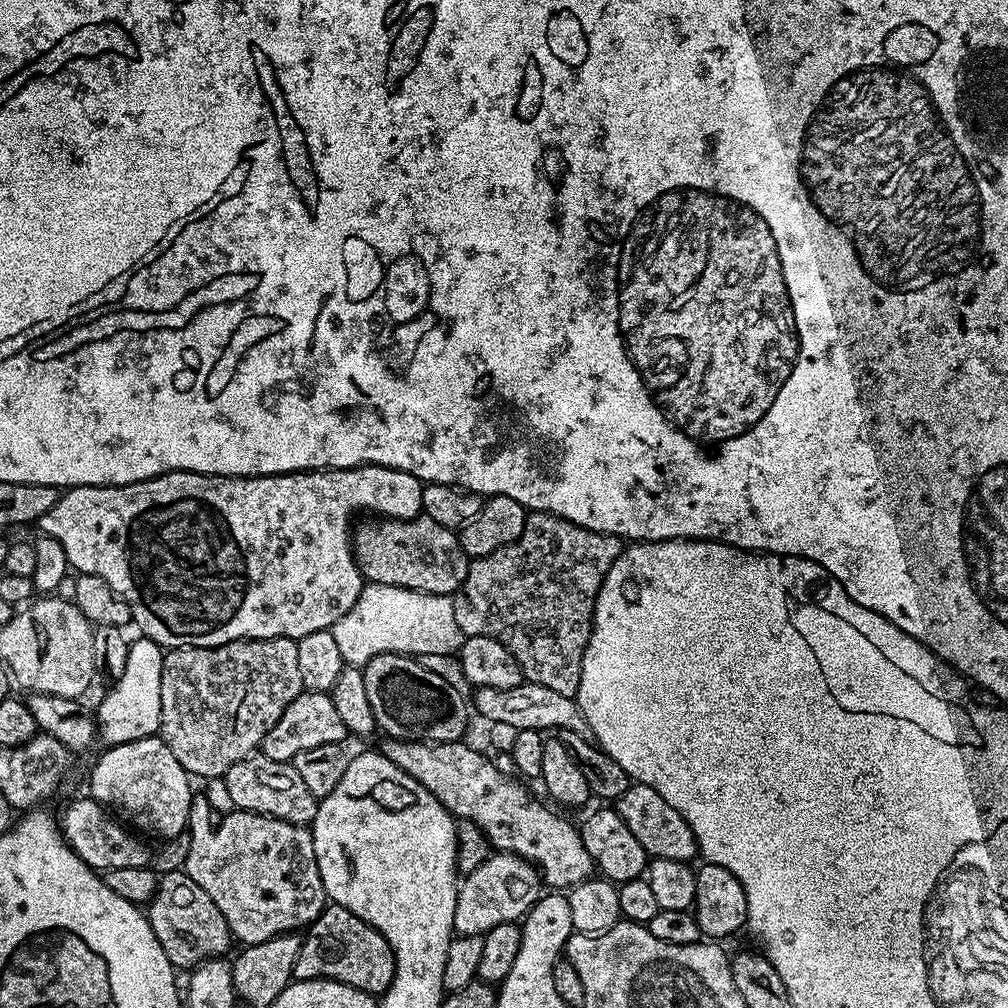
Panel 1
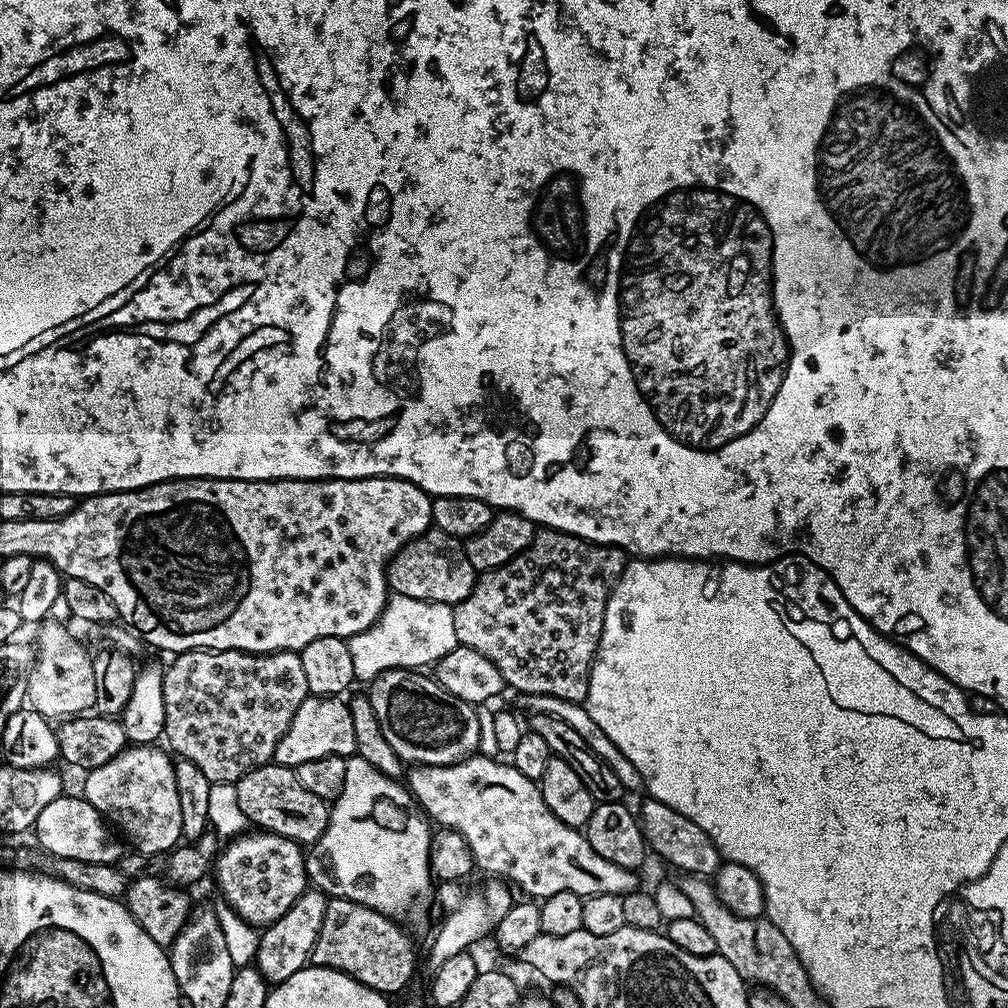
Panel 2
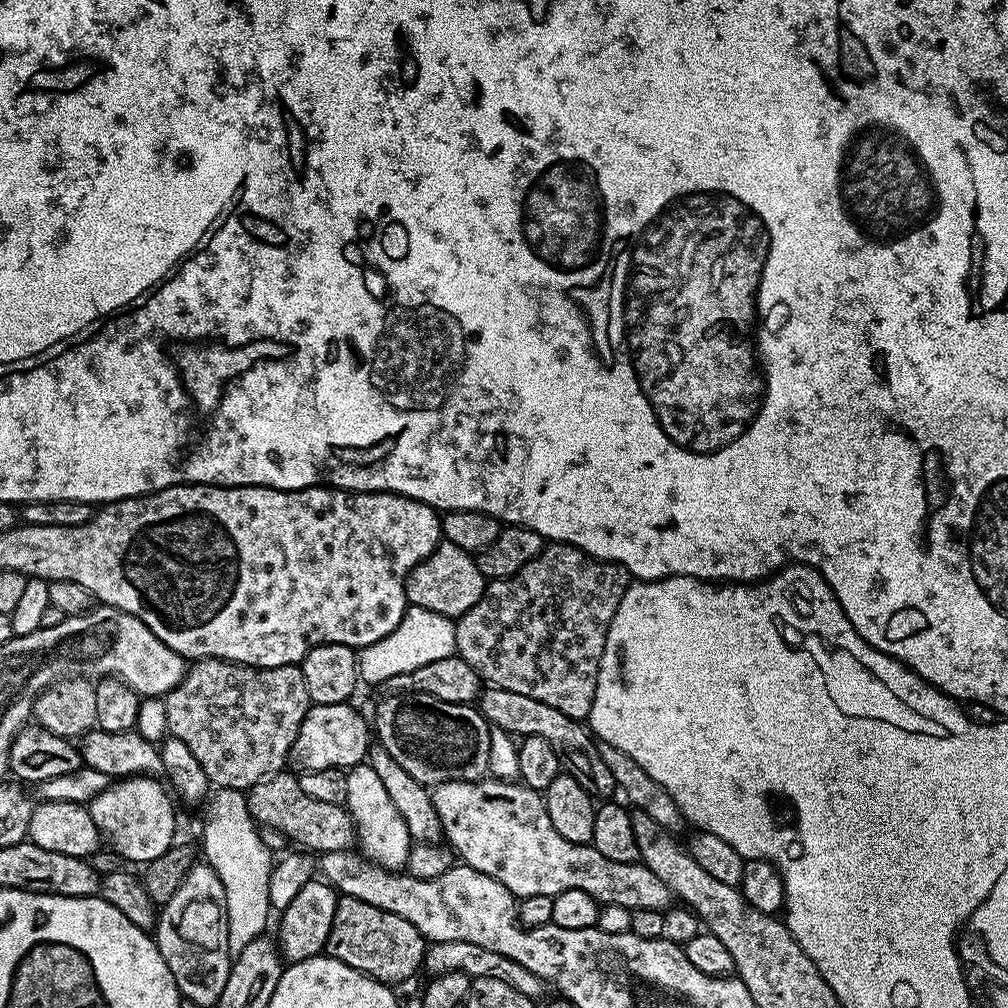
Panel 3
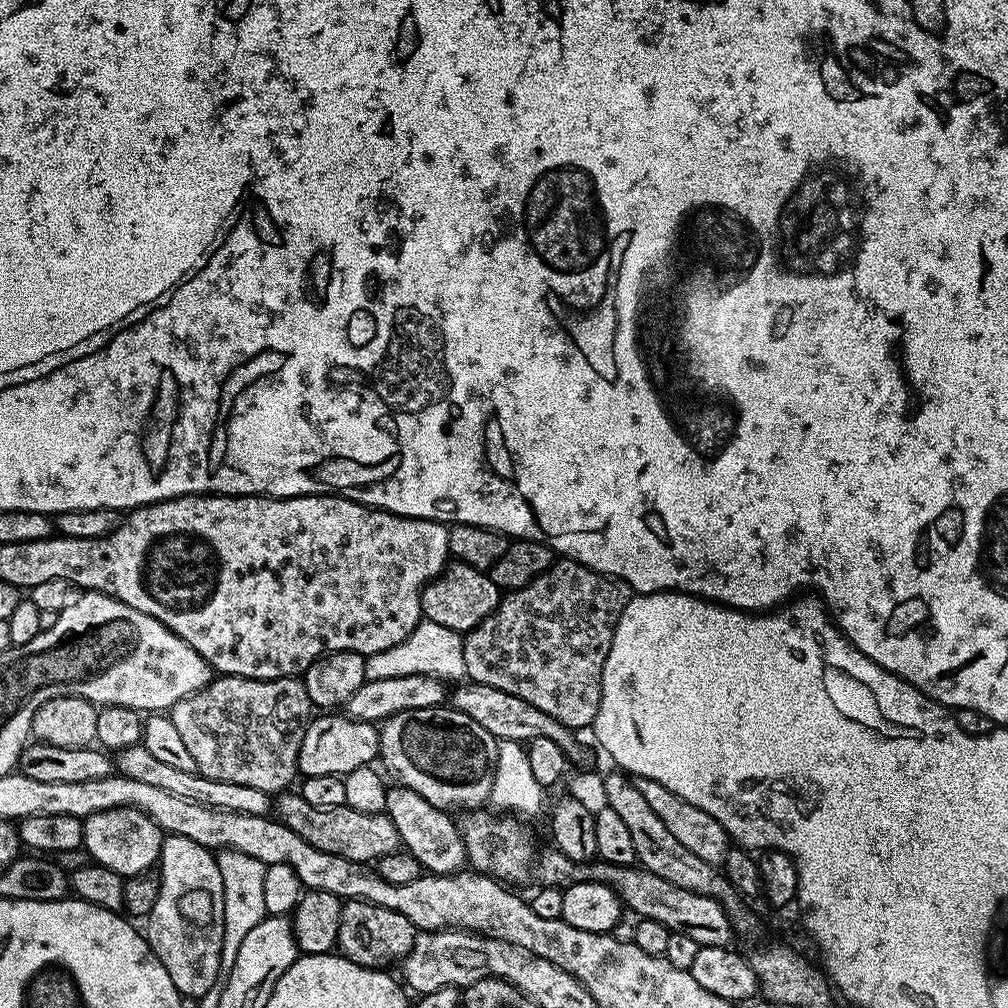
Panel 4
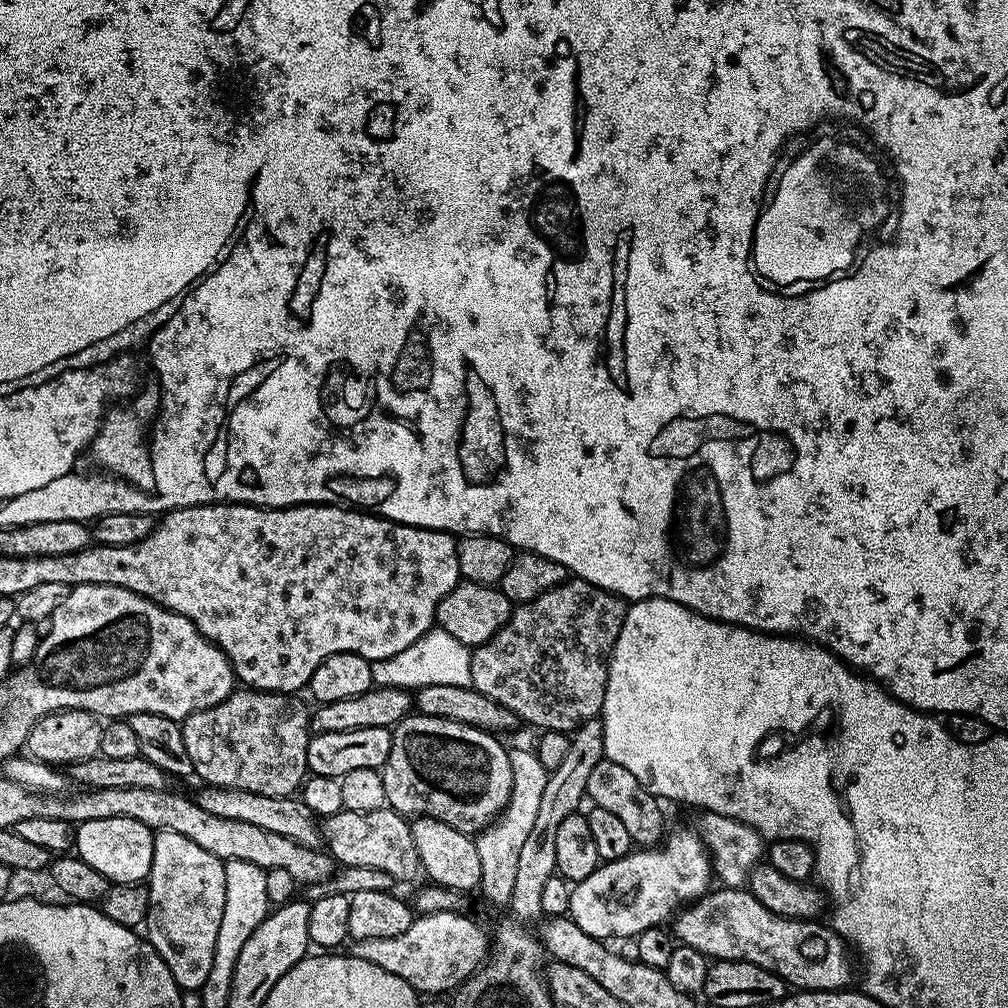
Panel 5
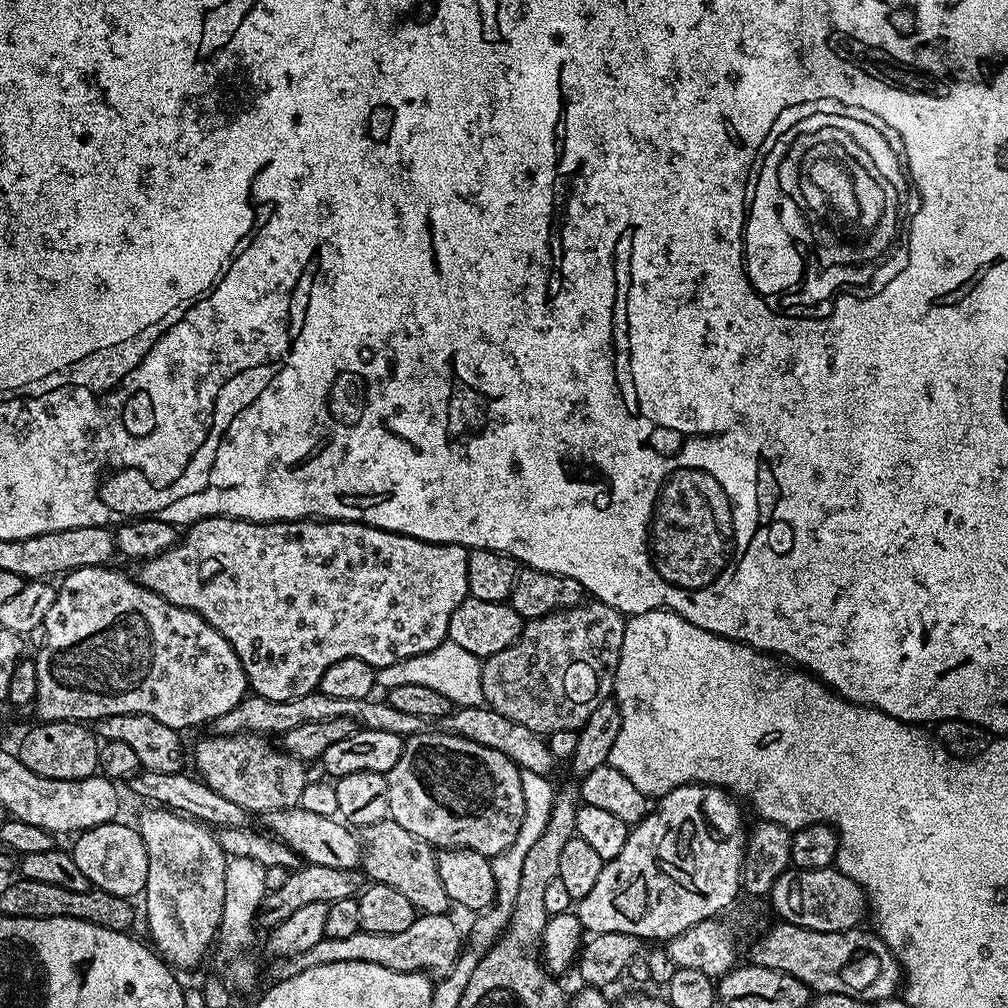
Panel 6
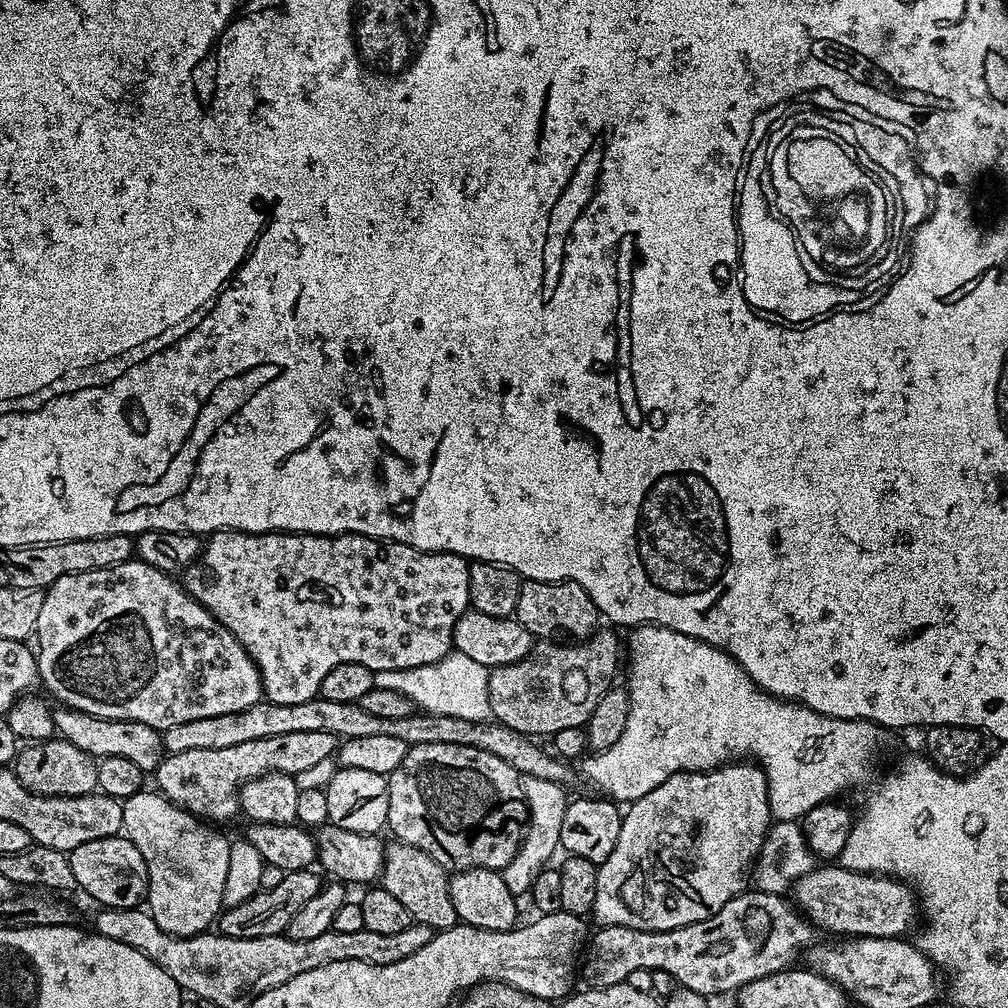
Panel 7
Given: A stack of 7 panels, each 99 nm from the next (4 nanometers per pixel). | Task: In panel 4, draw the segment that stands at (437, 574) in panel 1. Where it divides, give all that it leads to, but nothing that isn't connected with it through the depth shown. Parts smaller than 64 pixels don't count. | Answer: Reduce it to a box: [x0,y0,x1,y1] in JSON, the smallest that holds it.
[420,562,502,634]

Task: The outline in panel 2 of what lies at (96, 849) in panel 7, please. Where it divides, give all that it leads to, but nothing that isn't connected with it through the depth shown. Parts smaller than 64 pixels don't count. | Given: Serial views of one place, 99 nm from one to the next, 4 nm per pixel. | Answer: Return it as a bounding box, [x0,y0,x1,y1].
[82,748,184,858]

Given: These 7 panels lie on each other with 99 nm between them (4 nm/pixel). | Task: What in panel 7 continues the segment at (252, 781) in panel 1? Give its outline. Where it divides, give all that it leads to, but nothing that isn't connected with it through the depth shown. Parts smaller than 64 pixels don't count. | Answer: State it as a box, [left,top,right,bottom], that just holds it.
[382,842,458,930]

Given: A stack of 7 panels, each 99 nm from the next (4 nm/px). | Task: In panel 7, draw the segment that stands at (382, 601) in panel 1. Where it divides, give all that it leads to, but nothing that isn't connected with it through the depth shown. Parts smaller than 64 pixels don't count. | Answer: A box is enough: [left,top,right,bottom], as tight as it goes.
[376,650,492,722]

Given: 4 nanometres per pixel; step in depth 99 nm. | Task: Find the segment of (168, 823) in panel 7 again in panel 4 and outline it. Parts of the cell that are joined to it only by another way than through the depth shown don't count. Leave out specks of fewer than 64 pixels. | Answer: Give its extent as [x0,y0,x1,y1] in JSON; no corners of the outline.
[146,835,224,997]

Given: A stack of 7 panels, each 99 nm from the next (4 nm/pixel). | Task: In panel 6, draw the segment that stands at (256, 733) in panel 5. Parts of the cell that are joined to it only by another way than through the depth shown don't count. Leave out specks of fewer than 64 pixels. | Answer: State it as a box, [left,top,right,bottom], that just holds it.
[196,732,308,814]

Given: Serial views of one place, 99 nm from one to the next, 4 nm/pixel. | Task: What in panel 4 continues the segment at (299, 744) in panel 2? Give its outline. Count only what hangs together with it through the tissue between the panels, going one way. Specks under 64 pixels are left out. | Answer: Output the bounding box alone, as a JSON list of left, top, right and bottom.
[298,714,380,777]

